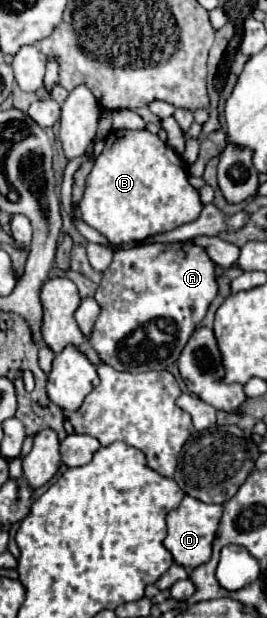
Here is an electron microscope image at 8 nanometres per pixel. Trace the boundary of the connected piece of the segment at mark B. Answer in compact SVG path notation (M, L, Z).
M113 130L113 132L109 132L109 136L105 138L105 148L97 156L97 160L87 176L85 192L79 202L81 218L91 228L101 232L115 244L139 242L139 240L145 240L159 232L179 228L187 222L197 220L201 210L203 210L203 202L199 198L199 190L191 186L183 158L169 144L159 140L157 134L151 134L149 130Z

